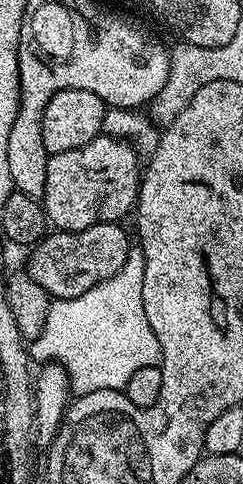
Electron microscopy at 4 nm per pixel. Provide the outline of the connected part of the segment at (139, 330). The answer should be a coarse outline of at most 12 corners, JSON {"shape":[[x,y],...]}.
{"shape":[[144,251],[53,299],[33,361],[71,391],[122,390],[160,343],[142,306]]}

